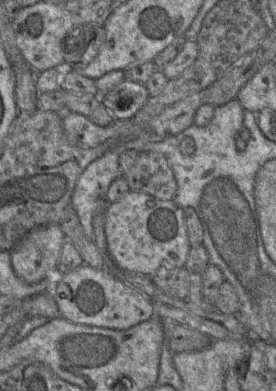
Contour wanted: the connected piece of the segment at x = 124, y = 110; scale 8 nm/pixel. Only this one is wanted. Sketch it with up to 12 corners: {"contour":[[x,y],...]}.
{"contour":[[122,80],[100,95],[114,119],[131,119],[145,104],[144,84]]}

